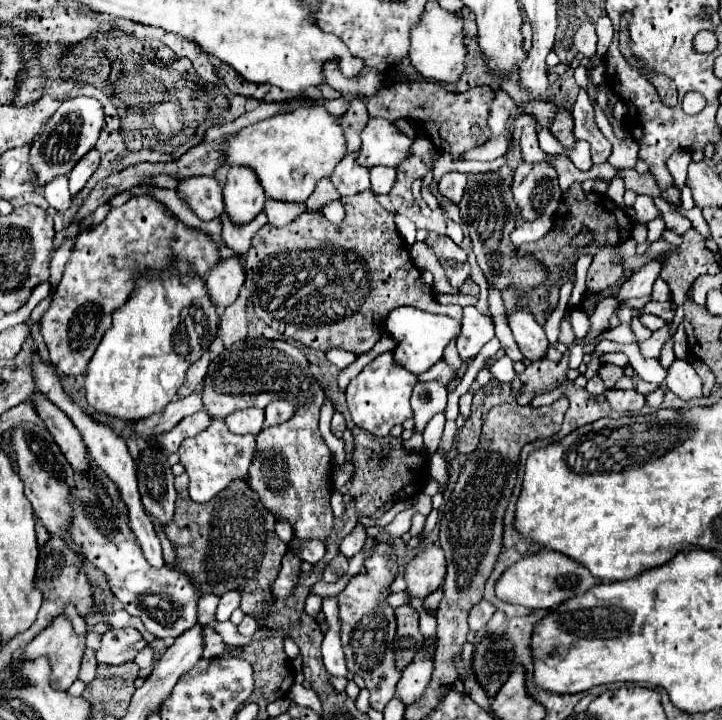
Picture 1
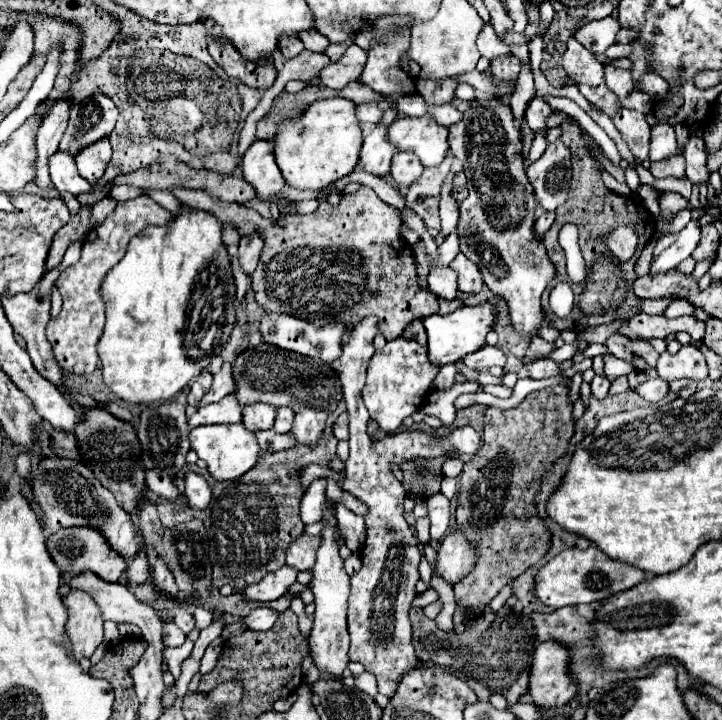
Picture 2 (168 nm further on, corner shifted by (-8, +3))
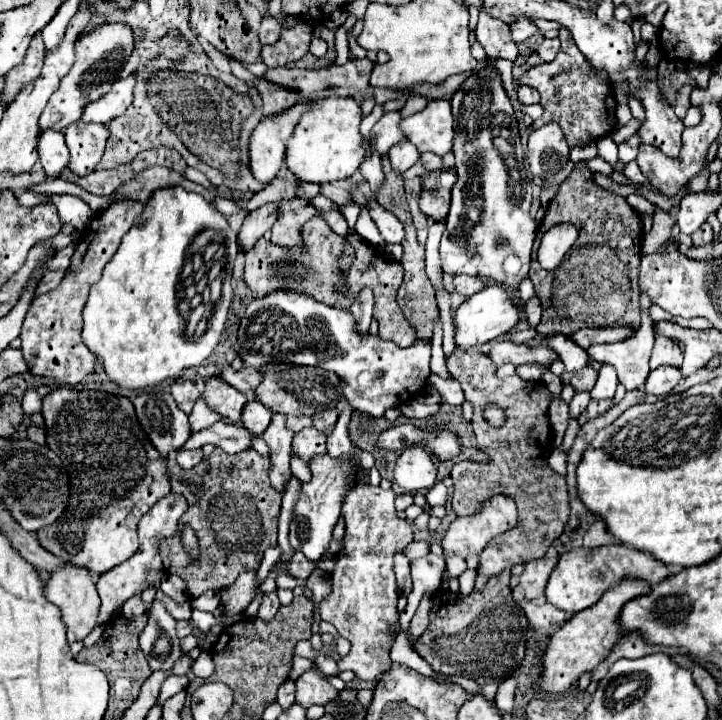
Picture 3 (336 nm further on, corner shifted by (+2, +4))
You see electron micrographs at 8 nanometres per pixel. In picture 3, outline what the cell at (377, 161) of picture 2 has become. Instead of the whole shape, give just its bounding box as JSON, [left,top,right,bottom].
[372,111,404,155]

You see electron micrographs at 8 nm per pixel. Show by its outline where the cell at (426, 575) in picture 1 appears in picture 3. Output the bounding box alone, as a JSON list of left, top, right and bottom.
[442,495,518,557]

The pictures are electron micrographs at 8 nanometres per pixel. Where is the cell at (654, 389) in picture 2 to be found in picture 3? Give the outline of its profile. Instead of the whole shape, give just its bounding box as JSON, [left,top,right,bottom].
[644,365,682,395]

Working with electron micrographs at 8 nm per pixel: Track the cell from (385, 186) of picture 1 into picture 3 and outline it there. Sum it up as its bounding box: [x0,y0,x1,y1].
[388,139,420,173]

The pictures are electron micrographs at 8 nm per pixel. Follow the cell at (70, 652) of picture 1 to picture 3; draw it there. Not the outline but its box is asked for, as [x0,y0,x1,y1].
[44,565,100,641]

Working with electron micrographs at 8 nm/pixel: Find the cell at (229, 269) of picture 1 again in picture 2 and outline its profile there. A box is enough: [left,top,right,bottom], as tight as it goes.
[238,236,262,276]

